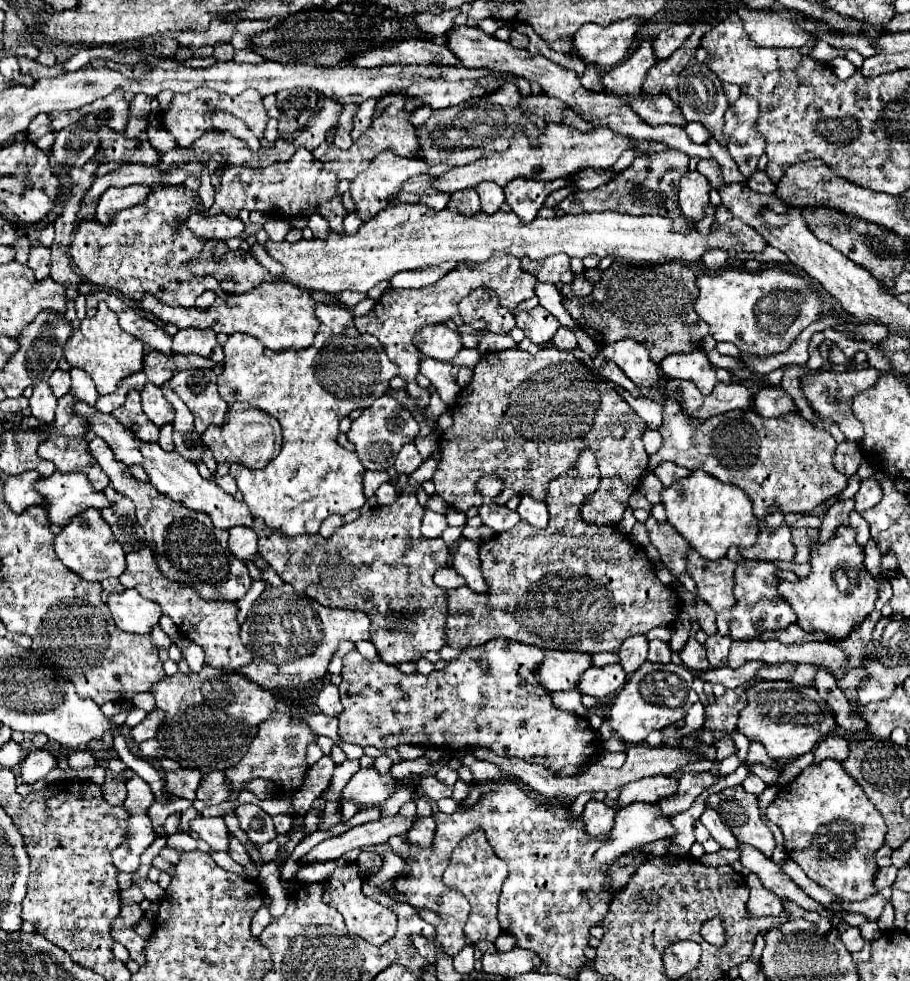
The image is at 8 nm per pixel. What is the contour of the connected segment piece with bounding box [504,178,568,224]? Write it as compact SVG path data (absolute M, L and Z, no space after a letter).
M516 178L514 182L508 182L504 186L506 202L510 208L520 216L524 224L532 222L542 208L544 198L554 192L564 188L568 182L566 180L552 180L552 182L536 182L528 178Z

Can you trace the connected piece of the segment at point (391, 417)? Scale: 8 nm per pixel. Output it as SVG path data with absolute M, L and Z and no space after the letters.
M388 394L380 396L370 408L366 408L362 412L362 416L352 422L352 428L348 432L348 440L354 444L354 452L358 454L360 462L366 470L390 468L396 460L398 450L404 444L414 442L416 436L418 436L418 422L414 420L414 416Z

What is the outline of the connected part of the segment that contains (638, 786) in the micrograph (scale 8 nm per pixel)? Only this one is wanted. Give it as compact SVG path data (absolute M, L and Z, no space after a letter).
M650 776L634 780L626 786L622 786L622 792L616 800L620 806L628 806L632 802L646 802L656 804L660 798L674 794L678 788L678 780L672 780L668 776Z

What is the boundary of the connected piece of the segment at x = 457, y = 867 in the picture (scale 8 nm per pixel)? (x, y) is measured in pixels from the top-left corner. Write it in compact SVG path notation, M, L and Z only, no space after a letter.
M476 830L474 834L464 838L454 848L442 880L448 888L462 892L472 906L470 918L466 922L466 940L468 942L480 942L480 940L496 942L496 938L502 934L502 928L500 928L500 922L496 916L498 916L498 896L500 896L500 888L502 888L506 874L508 874L508 866L492 852L482 830Z

